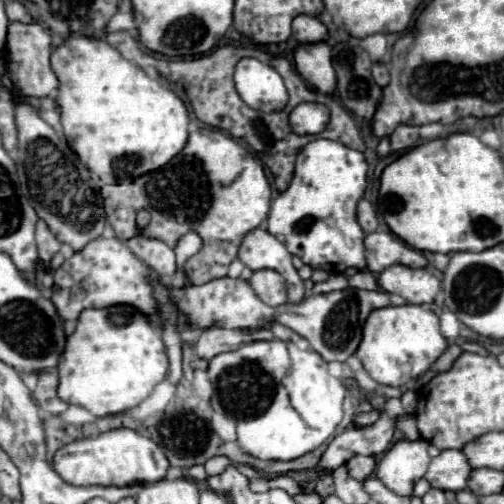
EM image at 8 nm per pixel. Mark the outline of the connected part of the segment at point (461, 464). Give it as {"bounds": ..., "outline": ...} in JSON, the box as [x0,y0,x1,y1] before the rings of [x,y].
{"bounds":[425,450,471,492],"outline":[[[443,450],[439,456],[431,460],[425,478],[429,480],[431,488],[459,492],[467,488],[469,472],[471,466],[467,458],[461,454],[461,450]]]}

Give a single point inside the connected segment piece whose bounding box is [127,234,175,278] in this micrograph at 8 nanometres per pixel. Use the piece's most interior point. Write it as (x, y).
(154, 253)

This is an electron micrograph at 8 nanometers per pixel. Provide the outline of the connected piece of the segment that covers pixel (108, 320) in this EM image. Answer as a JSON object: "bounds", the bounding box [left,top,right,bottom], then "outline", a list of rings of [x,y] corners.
{"bounds":[57,306,169,416],"outline":[[[131,306],[83,310],[77,320],[75,332],[67,336],[65,352],[61,352],[61,364],[57,366],[59,370],[57,396],[61,396],[61,400],[65,400],[67,404],[87,408],[95,416],[113,416],[143,402],[153,392],[155,384],[165,378],[167,368],[169,360],[165,354],[165,346],[145,314]]]}

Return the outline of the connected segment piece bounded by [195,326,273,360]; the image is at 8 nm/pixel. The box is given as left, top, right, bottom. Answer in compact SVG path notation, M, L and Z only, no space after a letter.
M207 328L203 330L203 334L199 336L199 340L195 342L195 354L203 360L211 360L213 356L221 354L221 352L229 352L239 348L243 342L253 342L253 340L271 340L273 332L269 332L269 328L257 330L253 334L245 334L241 330L229 330L229 328Z

